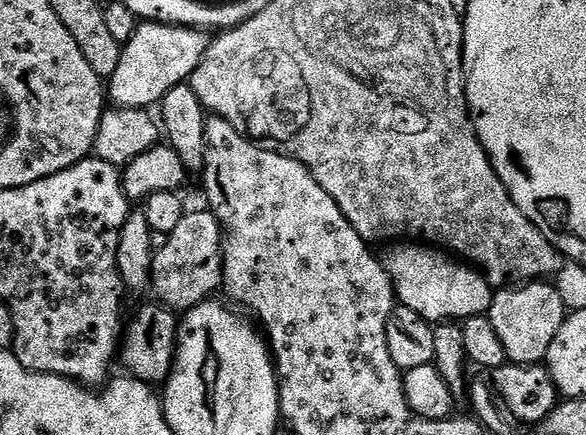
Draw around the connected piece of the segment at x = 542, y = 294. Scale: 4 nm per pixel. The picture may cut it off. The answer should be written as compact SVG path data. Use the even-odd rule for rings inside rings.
M531 282L497 289L488 315L509 363L542 364L552 346L552 338L560 334L560 326L566 321L568 311L553 283Z

